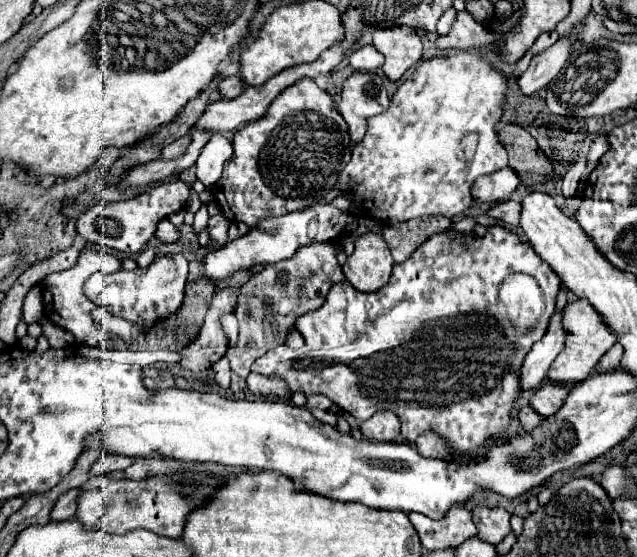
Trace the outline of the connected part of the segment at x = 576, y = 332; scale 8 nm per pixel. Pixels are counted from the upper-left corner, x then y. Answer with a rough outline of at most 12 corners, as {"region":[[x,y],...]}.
{"region":[[587,300],[563,308],[547,378],[579,384],[617,342]]}

